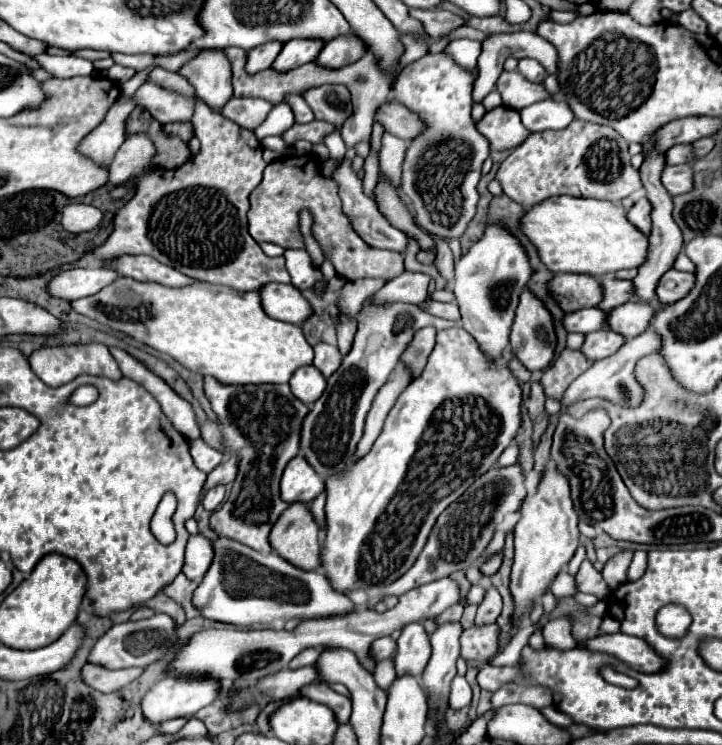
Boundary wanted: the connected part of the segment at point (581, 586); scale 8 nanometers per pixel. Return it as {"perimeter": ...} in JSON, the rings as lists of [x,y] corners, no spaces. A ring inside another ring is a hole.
{"perimeter":[[[587,559],[581,563],[581,567],[575,575],[575,587],[581,593],[593,593],[599,599],[605,599],[605,595],[609,591],[609,587],[607,587],[605,579],[601,577],[601,573],[595,571],[595,567]]]}

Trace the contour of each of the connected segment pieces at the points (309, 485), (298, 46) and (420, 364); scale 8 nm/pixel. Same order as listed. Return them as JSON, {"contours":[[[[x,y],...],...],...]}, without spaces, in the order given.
{"contours":[[[[297,455],[285,467],[281,477],[281,499],[287,503],[311,503],[325,489],[323,479],[315,473],[315,469]]],[[[291,39],[289,43],[283,45],[283,49],[277,55],[271,69],[291,71],[291,69],[301,67],[305,63],[311,63],[319,55],[321,47],[323,47],[323,43],[321,41],[317,43],[315,39]]],[[[423,327],[415,333],[415,339],[411,339],[411,343],[407,345],[407,351],[399,359],[399,363],[411,363],[411,379],[419,375],[419,371],[427,365],[427,357],[435,349],[435,339],[437,339],[435,327]]]]}

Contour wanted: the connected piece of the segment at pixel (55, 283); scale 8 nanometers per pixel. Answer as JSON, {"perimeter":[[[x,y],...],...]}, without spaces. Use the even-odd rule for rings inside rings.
{"perimeter":[[[93,267],[93,269],[67,269],[59,271],[47,283],[47,293],[57,299],[75,301],[81,297],[95,295],[107,283],[113,283],[119,275],[107,267]]]}

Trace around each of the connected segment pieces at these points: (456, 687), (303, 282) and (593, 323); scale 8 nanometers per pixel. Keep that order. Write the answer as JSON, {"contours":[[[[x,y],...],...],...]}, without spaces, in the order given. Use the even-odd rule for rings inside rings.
{"contours":[[[[455,677],[451,683],[451,695],[449,695],[449,705],[455,709],[463,709],[471,703],[471,687],[465,677]]],[[[285,251],[287,259],[287,271],[291,275],[291,283],[297,289],[309,289],[315,281],[319,281],[323,275],[319,269],[313,267],[307,251]]],[[[591,307],[591,309],[579,309],[573,313],[565,313],[563,327],[567,333],[591,333],[605,327],[605,311]]]]}

